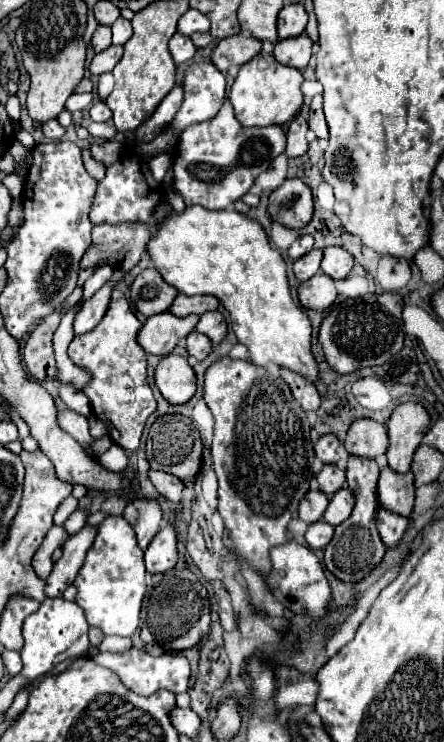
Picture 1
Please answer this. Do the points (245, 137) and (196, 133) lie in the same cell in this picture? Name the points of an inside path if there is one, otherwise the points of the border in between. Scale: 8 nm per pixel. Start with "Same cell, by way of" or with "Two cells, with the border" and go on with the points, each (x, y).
Same cell, by way of (227, 151), (220, 159), (197, 155), (189, 141)

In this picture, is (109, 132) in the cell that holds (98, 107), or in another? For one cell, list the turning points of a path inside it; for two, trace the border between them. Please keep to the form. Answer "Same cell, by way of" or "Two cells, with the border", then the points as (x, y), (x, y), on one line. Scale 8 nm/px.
Two cells, with the border (90, 119), (94, 120), (95, 122), (112, 121)

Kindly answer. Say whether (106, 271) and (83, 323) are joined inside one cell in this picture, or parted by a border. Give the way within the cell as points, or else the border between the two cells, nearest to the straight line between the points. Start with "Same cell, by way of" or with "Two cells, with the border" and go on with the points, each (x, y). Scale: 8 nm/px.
Two cells, with the border (84, 301), (92, 298), (97, 290), (100, 290), (108, 283), (114, 269)

